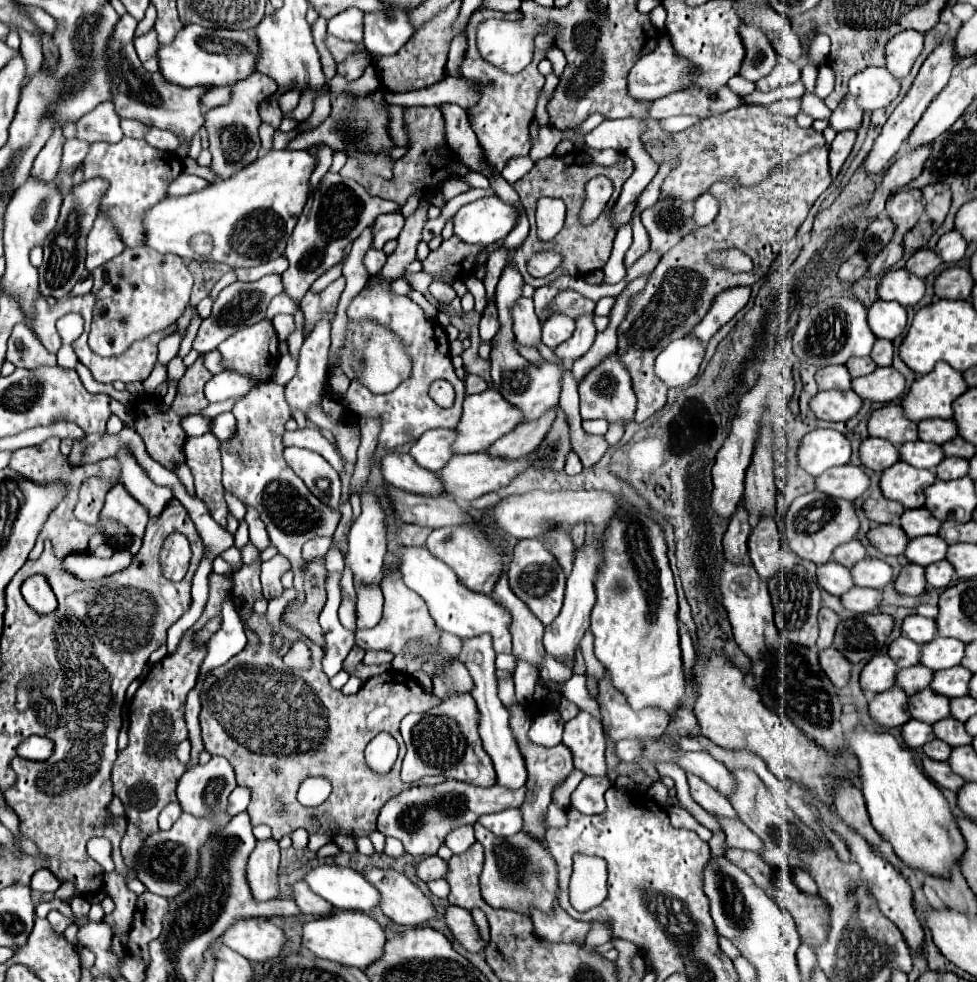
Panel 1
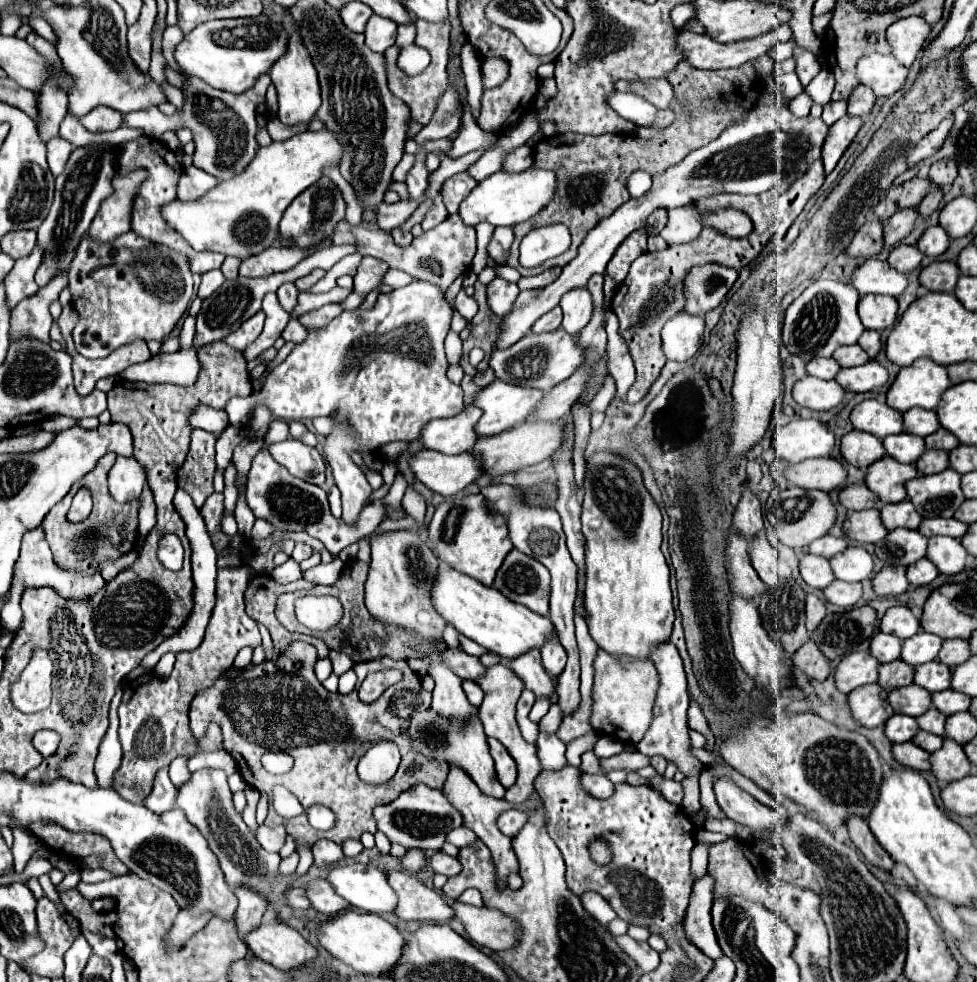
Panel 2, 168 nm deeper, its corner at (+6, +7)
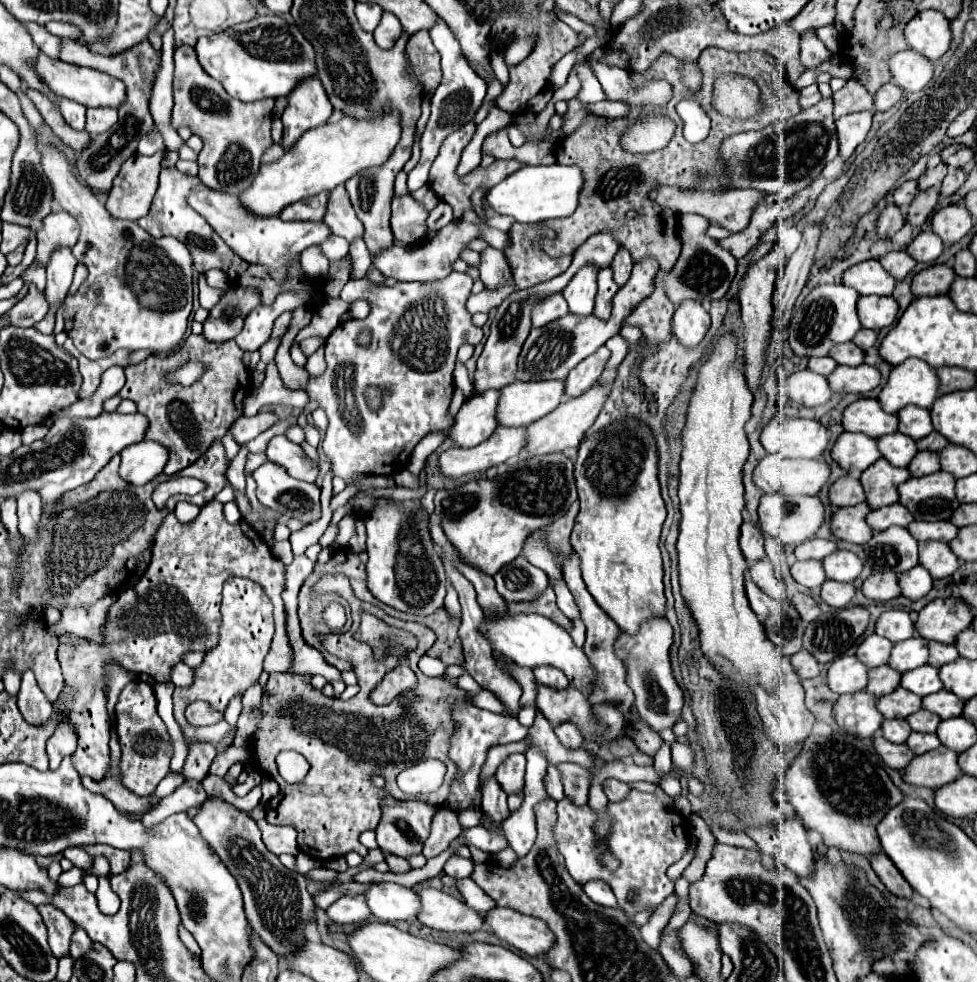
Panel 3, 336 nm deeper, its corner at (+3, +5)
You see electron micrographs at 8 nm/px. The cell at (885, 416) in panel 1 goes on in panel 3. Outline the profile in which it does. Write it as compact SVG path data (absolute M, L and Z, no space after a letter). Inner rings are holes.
M855 400L843 410L843 428L847 432L863 432L871 438L897 432L897 416L887 414L877 400Z

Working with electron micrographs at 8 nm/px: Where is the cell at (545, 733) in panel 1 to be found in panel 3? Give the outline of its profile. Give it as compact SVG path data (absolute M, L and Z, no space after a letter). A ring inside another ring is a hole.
M551 764L547 768L547 776L545 776L545 788L547 788L547 794L553 798L553 800L563 800L565 794L563 794L563 784L561 784L561 774L557 770L555 764Z

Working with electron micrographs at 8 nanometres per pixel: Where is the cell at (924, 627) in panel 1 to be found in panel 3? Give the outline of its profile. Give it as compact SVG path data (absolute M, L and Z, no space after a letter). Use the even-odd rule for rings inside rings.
M887 610L875 622L875 634L891 640L893 644L911 638L913 632L915 632L915 626L905 610Z

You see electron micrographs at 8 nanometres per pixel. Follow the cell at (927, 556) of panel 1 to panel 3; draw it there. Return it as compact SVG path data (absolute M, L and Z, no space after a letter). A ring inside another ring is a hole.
M891 526L885 532L875 532L869 542L863 544L865 562L873 572L907 572L919 564L917 540L907 528Z

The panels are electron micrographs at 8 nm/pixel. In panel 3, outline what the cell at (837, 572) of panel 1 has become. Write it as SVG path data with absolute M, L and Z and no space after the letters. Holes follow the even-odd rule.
M805 560L805 562L793 562L791 576L795 582L799 582L805 588L819 588L825 580L825 570L819 560Z

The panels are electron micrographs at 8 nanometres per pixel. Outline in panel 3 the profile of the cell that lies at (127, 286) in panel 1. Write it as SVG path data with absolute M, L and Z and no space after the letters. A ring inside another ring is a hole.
M41 144L41 162L47 180L51 182L53 198L59 202L63 210L75 216L81 224L81 236L73 246L73 256L87 266L89 276L77 290L77 294L65 298L65 332L73 340L75 348L87 356L89 360L99 360L111 356L115 350L125 348L133 350L149 350L151 354L167 354L173 352L185 336L187 318L191 314L193 304L193 280L191 280L191 254L183 242L175 238L151 238L137 222L123 222L111 218L103 200L99 200L89 186L83 186L79 178L75 178L71 164L63 150L53 144ZM139 300L151 300L143 306ZM155 304L155 306L153 306Z

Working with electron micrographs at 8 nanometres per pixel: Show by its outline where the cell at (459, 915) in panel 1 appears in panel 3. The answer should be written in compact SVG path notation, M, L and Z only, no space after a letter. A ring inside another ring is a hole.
M493 908L485 914L485 924L493 934L529 956L547 954L555 944L555 934L551 934L551 928L543 920L519 914L511 908Z

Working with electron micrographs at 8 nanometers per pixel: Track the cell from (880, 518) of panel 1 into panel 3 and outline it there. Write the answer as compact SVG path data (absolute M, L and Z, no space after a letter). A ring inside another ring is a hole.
M845 474L829 486L829 500L833 506L855 506L865 502L865 492L857 478Z

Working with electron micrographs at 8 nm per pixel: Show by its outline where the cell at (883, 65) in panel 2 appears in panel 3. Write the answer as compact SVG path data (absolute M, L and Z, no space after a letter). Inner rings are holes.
M915 50L897 52L889 60L891 82L901 86L907 92L923 90L933 78L933 62L929 58L921 58Z

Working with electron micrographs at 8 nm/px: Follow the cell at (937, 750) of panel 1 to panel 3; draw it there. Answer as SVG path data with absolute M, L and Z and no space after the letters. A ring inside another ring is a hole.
M913 732L913 734L907 738L907 742L905 742L905 744L909 746L909 750L911 750L913 754L925 754L925 752L929 752L929 750L935 750L941 742L939 742L937 734Z

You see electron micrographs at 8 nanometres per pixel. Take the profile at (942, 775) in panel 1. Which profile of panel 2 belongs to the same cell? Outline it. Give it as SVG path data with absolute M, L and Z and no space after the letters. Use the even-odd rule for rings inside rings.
M912 742L894 744L892 752L894 752L894 758L896 758L902 766L906 766L906 768L912 768L912 770L918 770L918 772L932 770L930 752L924 752L922 748L918 748L918 746L912 744Z

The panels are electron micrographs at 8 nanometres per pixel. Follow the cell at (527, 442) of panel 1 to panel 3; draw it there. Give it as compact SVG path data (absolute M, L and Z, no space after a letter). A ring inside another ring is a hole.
M601 346L595 354L591 354L591 358L579 362L579 366L575 366L575 370L571 370L571 374L565 380L565 396L573 398L589 390L605 370L609 356L611 352L607 350L607 346Z

